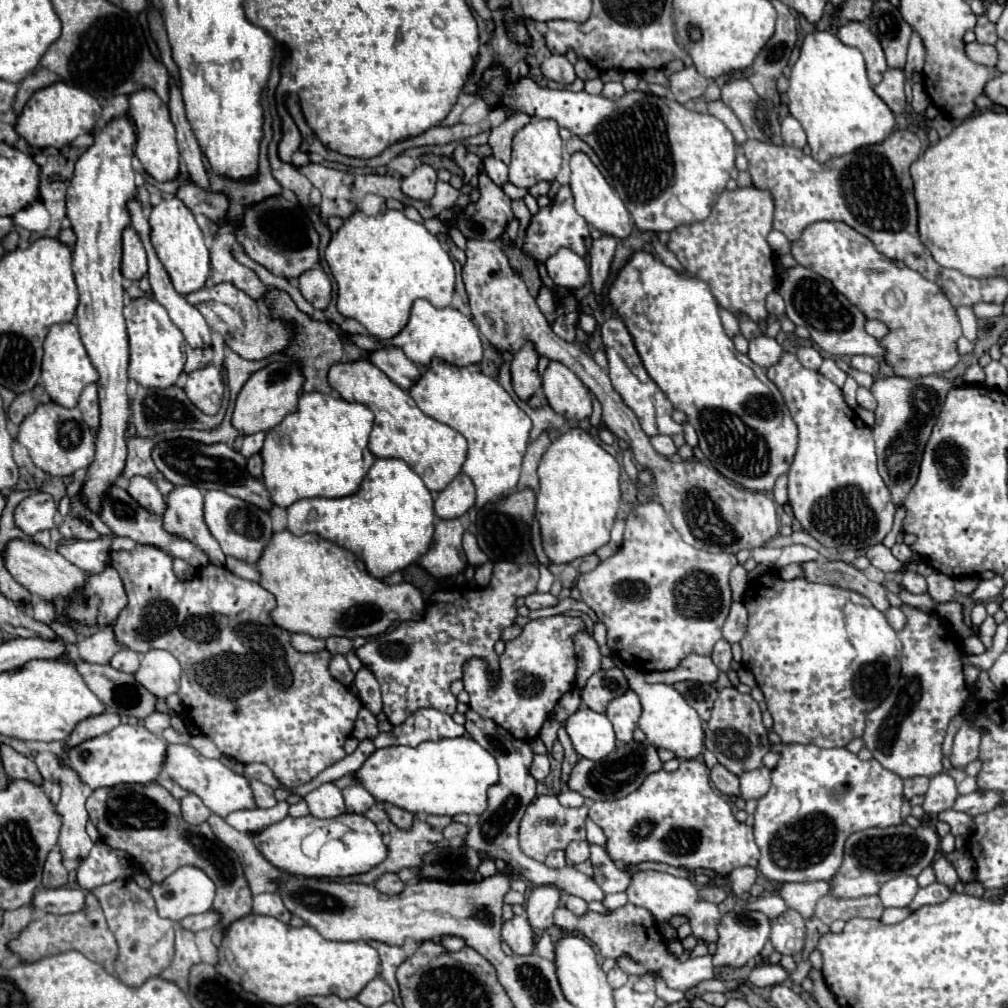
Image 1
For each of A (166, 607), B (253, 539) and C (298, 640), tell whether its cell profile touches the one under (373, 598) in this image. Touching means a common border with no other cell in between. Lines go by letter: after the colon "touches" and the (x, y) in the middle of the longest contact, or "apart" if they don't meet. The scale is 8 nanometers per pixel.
A: touches (273, 608)
B: touches (263, 548)
C: touches (308, 635)

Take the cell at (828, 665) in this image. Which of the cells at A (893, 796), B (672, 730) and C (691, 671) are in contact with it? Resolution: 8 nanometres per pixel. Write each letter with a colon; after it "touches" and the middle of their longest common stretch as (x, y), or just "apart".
A: touches (814, 744)
B: apart
C: apart

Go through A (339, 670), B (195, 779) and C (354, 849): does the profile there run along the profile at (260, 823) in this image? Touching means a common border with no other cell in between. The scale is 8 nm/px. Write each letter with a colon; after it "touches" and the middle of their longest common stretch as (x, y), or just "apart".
A: apart
B: touches (239, 809)
C: touches (270, 825)

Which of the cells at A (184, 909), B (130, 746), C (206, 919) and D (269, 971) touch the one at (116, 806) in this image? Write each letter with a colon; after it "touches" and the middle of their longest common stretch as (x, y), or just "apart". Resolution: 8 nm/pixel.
A: touches (201, 871)
B: touches (124, 783)
C: touches (218, 914)
D: touches (232, 923)

